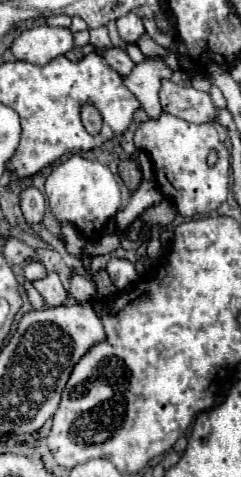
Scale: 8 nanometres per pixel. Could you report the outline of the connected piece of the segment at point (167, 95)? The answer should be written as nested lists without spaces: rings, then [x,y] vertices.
[[[170,80],[162,82],[160,102],[164,112],[194,124],[216,122],[218,116],[218,110],[206,92],[200,92],[192,86],[178,86]]]

